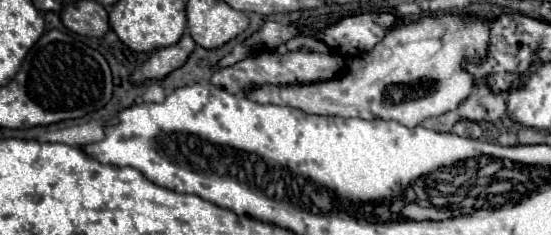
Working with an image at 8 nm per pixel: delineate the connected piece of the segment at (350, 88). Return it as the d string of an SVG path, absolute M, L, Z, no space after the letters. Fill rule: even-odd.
M427 16L417 22L393 28L371 52L349 60L347 76L315 84L259 86L247 98L259 104L279 104L299 108L307 114L397 120L413 128L425 118L457 110L473 92L473 76L461 68L463 58L479 62L487 54L489 22L461 16Z

